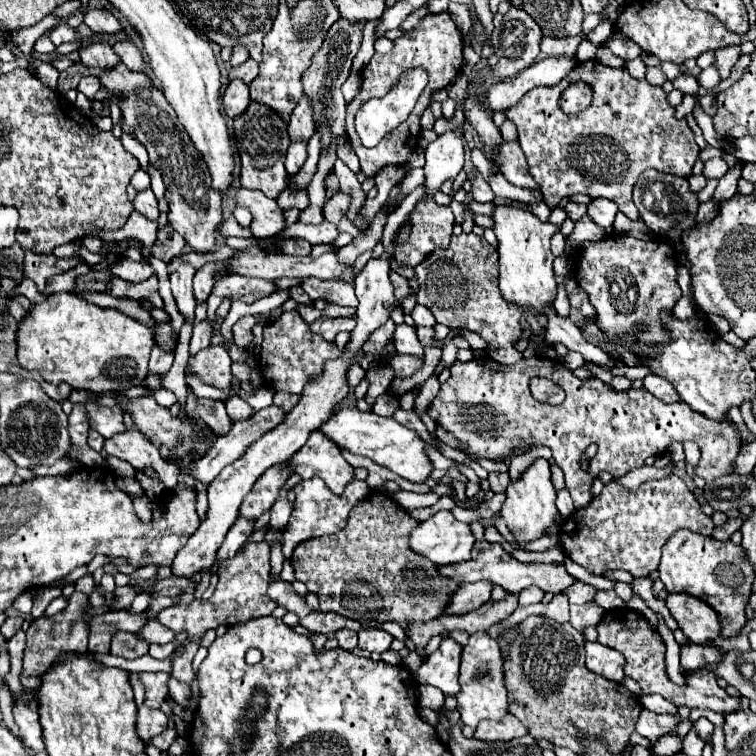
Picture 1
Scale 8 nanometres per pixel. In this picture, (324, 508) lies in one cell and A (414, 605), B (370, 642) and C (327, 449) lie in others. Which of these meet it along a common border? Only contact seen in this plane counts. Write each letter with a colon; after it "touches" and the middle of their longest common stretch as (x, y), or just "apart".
A: touches (334, 532)
B: apart
C: touches (329, 487)

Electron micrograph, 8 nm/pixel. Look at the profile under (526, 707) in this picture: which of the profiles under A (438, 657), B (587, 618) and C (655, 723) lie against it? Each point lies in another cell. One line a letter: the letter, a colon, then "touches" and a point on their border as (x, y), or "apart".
A: apart
B: touches (575, 628)
C: touches (637, 719)

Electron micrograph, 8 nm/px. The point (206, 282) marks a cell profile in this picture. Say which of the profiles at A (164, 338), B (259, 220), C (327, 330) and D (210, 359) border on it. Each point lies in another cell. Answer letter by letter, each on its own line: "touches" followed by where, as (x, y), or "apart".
A: apart
B: apart
C: apart
D: apart

